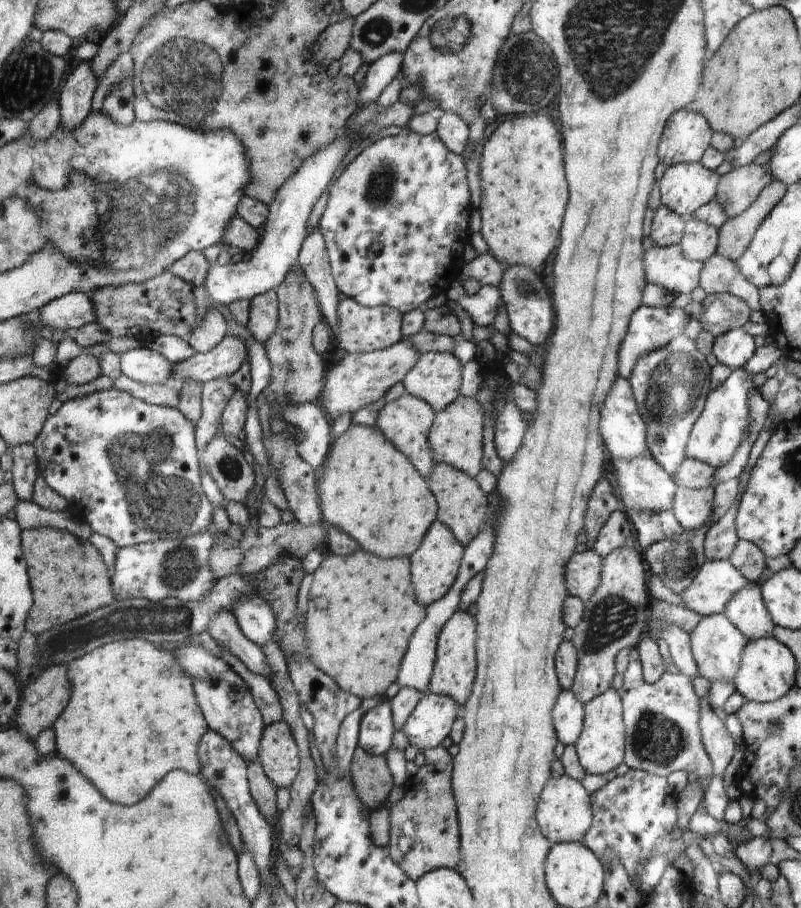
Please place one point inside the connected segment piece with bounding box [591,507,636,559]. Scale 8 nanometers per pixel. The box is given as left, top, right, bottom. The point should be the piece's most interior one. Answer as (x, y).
(617, 532)

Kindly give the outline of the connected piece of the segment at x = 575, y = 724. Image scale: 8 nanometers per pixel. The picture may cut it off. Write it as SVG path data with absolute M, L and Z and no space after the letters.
M564 690L554 706L554 726L558 726L558 738L564 746L575 746L584 728L585 703L573 693Z

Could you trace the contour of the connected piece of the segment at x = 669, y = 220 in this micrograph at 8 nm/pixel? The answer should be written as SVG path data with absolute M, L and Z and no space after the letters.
M661 204L658 210L653 211L649 236L656 247L678 245L684 236L686 222L687 219Z

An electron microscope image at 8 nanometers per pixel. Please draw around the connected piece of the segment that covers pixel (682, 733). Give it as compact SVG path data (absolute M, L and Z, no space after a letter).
M633 647L629 651L629 663L618 694L622 698L623 720L626 726L626 766L664 778L670 773L694 772L710 782L714 775L711 760L702 746L698 728L700 698L694 694L690 678L681 673L664 671L658 682L647 683L642 670L640 651Z

